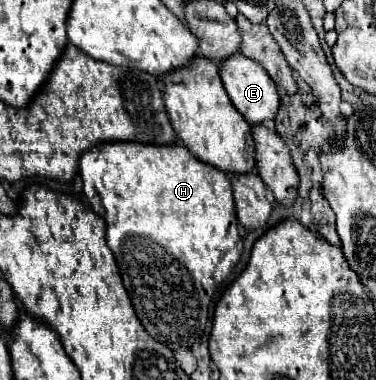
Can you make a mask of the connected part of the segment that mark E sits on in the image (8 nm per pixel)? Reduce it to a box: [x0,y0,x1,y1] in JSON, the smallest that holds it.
[219,54,279,124]

